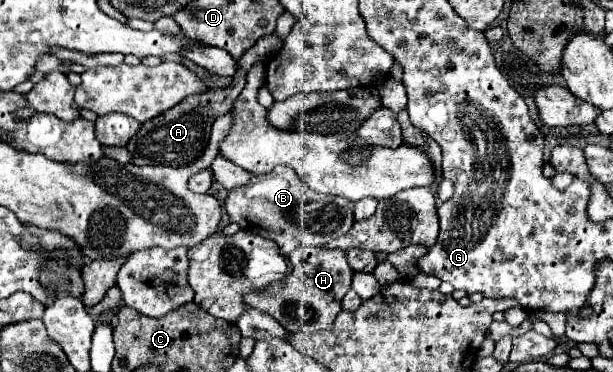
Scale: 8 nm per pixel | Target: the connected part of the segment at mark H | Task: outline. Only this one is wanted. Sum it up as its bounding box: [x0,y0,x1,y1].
[246,247,352,333]

